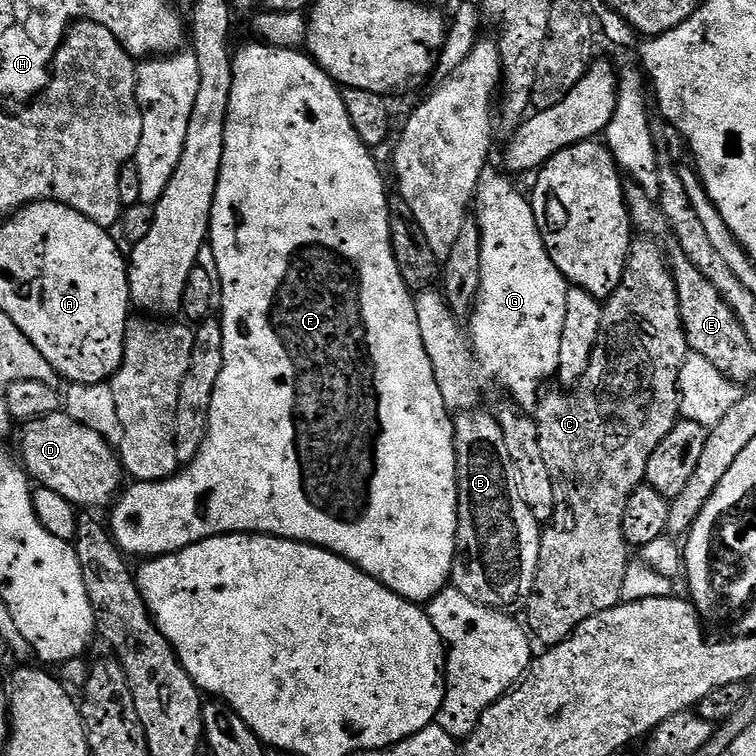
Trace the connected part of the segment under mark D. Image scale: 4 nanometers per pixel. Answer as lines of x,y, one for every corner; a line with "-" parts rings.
61,410
46,418
29,420
21,428
24,429
18,432
18,456
39,487
62,494
62,498
80,510
107,509
119,497
126,480
124,466
117,449
100,434
94,434
90,426
74,422
74,418

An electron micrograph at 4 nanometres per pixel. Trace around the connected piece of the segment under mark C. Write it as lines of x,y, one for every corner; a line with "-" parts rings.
656,238
633,239
626,258
626,270
622,282
618,286
618,290
614,290
614,294
608,297
603,305
602,326
586,374
583,374
581,380
571,391
545,391
534,409
538,426
538,443
542,445
542,458
546,462
546,470
550,470
550,482
554,482
554,502
556,503
552,519
547,521
546,527
540,534
540,561
536,567
532,593
526,605
526,611
528,611
527,631
537,641
540,639
544,646
562,643
566,637
572,635
572,631
578,625
586,622
586,618
594,618
594,614
602,614
602,610
610,610
621,603
622,582
626,578
626,570
630,563
630,557
628,557
630,546
622,534
622,514
626,514
626,502
630,498
630,494
634,494
638,485
645,483
646,462
650,462
650,454
654,454
654,450
658,450
658,442
662,442
662,438
666,438
666,434
670,434
670,430
680,416
680,371
682,370
682,362
688,357
690,349
684,333
684,323
680,317
678,292
674,286
672,270
665,249
663,247
660,249
660,244
661,241

